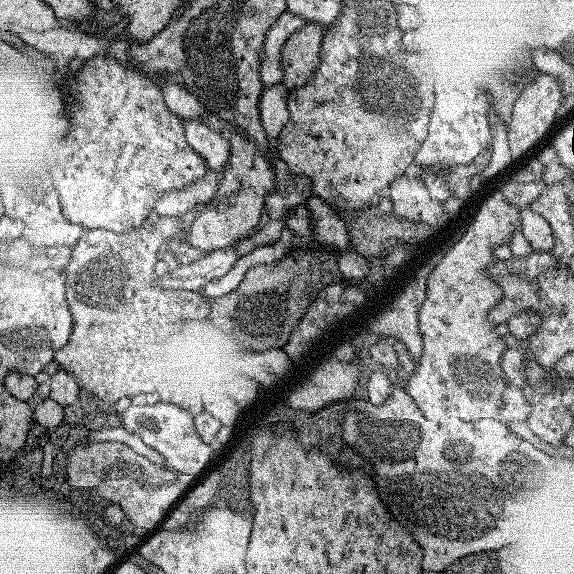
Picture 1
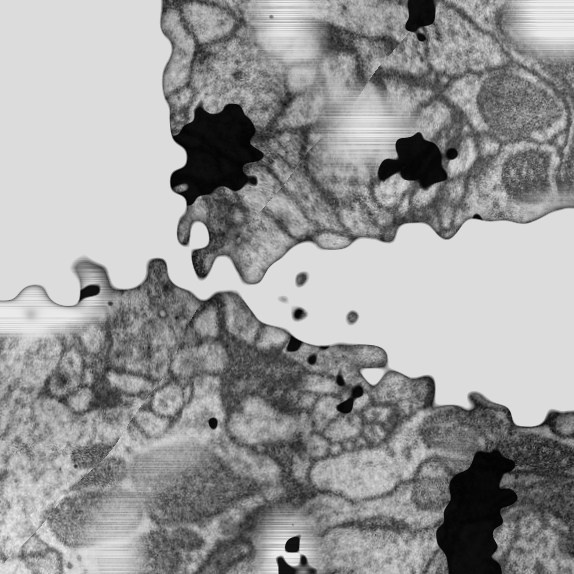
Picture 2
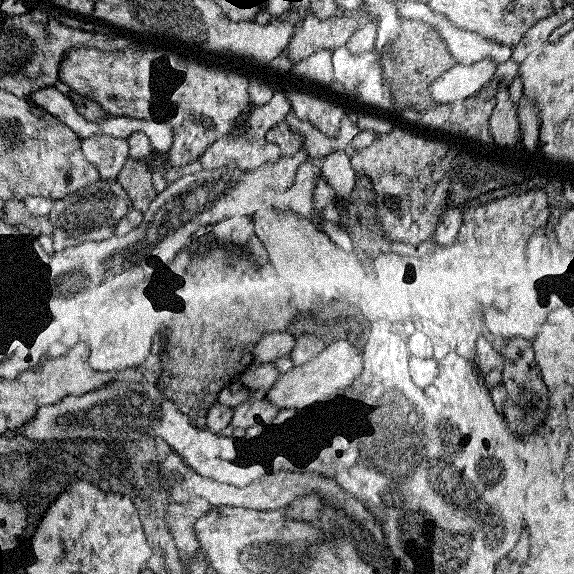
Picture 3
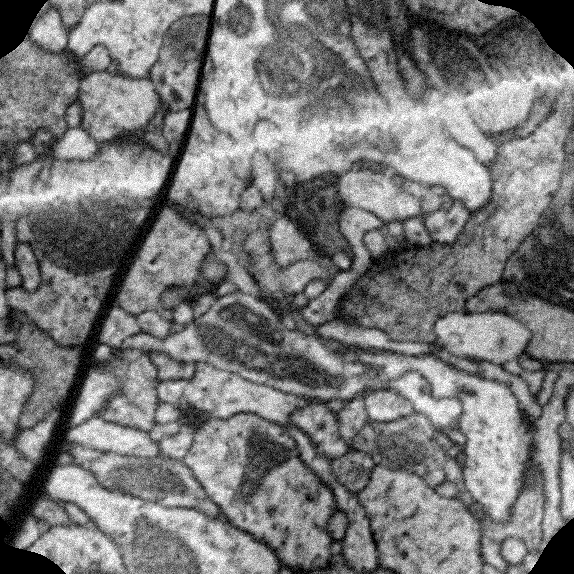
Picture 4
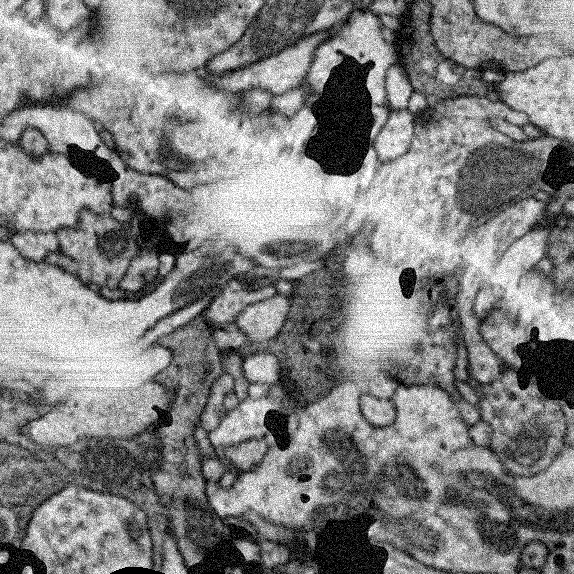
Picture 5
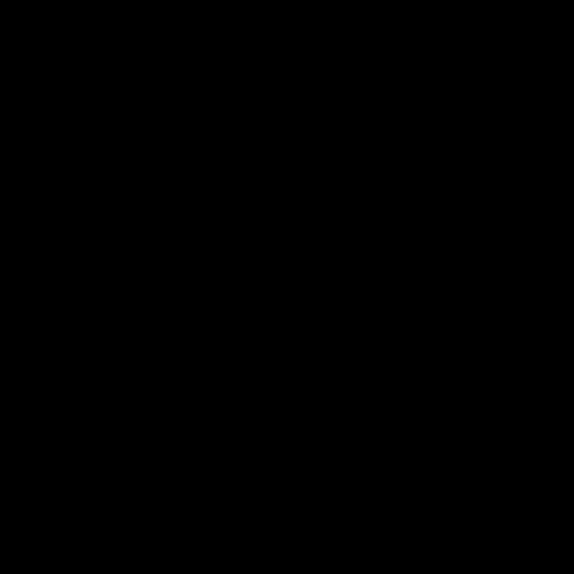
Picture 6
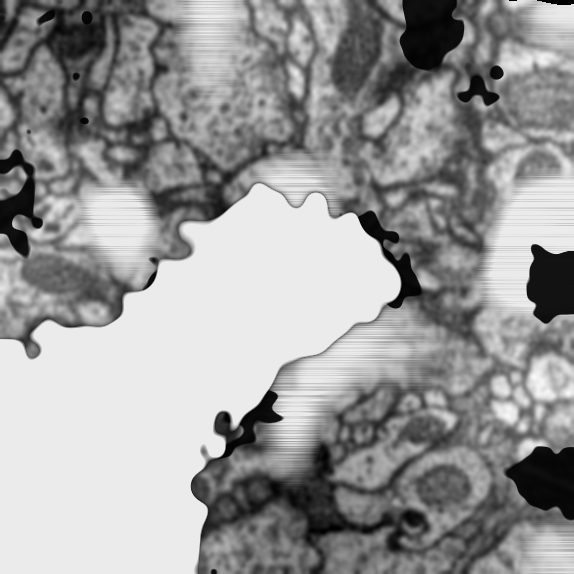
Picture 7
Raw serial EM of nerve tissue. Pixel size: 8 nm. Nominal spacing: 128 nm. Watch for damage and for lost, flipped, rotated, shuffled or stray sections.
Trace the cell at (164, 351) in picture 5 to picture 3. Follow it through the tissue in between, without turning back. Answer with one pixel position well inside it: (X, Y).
(124, 334)

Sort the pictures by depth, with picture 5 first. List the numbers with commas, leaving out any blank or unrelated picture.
5, 4, 3, 2, 7, 1

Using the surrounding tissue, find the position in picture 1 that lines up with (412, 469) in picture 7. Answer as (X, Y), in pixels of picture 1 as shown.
(151, 468)

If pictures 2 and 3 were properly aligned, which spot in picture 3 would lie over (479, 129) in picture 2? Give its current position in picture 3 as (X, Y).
(46, 81)

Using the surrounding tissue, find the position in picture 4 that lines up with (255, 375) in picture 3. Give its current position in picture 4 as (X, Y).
(398, 236)

